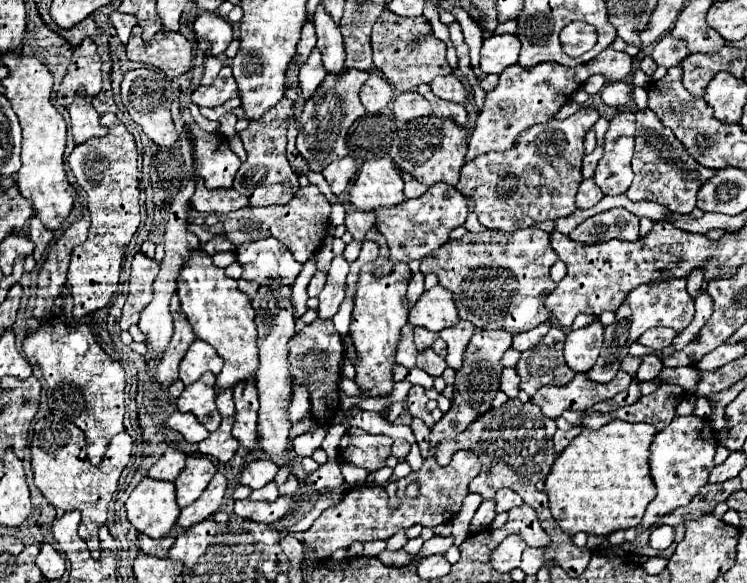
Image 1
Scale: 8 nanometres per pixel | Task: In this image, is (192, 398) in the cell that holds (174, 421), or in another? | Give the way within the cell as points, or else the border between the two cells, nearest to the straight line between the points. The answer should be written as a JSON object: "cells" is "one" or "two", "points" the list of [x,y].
{"cells":"two","points":[[177,410],[181,411],[182,413],[193,413],[195,415],[195,418],[198,419],[198,421],[210,432]]}

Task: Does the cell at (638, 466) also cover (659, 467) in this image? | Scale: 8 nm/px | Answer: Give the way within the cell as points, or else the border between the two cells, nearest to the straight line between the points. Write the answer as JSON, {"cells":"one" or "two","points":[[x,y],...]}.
{"cells":"two","points":[[624,531],[637,527],[640,524],[648,505],[657,495],[657,489],[652,475],[650,475],[649,466],[650,445],[657,431]]}

